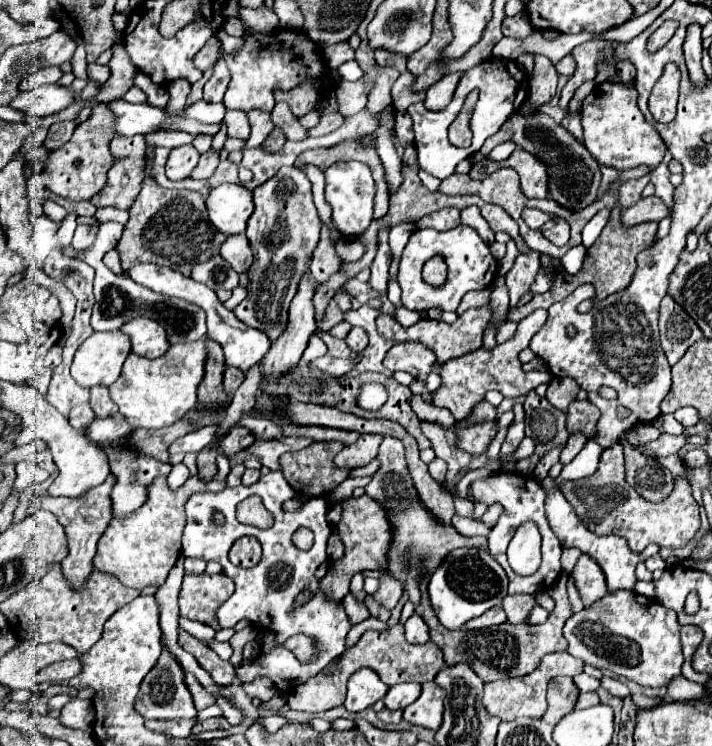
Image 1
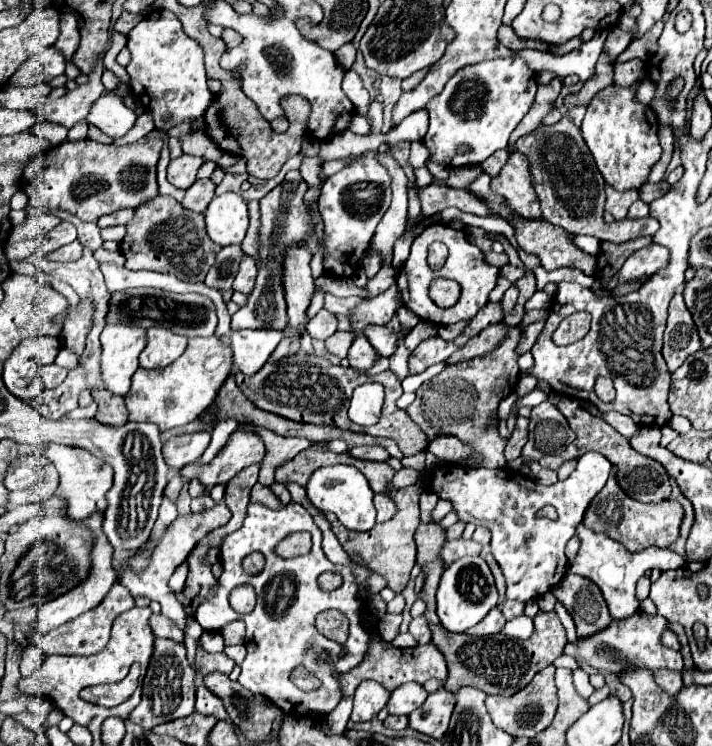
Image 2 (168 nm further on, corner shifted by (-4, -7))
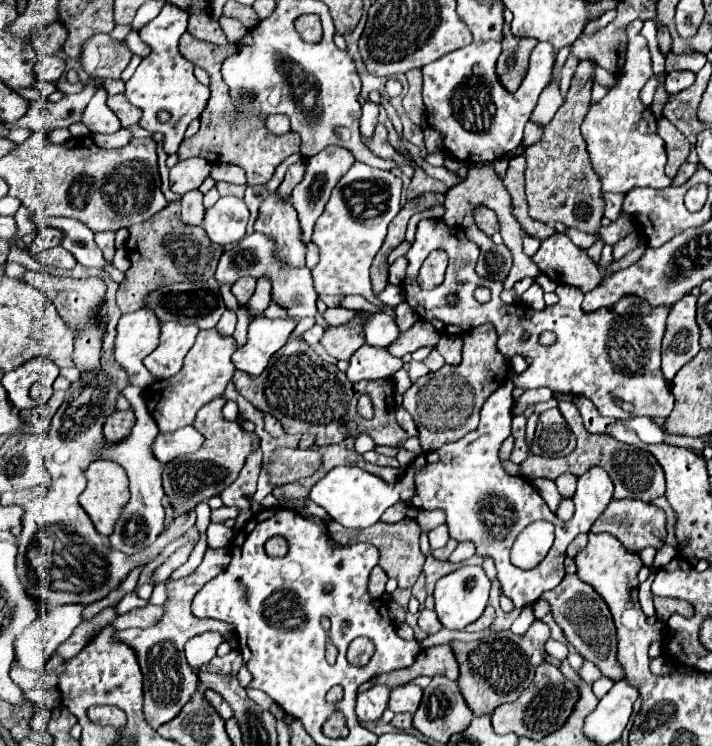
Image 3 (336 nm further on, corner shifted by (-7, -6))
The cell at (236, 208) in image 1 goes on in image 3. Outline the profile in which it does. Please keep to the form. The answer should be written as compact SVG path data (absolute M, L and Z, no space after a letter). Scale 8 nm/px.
M224 196L206 210L202 226L212 242L220 246L238 244L246 236L248 216L248 206L240 198Z

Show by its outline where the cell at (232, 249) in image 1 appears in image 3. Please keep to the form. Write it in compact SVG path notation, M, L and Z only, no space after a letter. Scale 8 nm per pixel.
M244 276L232 286L232 294L238 298L240 304L246 304L250 300L250 296L254 294L254 288L256 288L256 278Z

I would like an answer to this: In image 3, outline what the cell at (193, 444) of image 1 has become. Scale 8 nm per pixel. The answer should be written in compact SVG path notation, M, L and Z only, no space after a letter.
M186 426L170 434L158 434L156 442L152 444L152 452L162 464L166 464L178 456L194 454L196 450L200 450L202 444L204 436L194 426Z

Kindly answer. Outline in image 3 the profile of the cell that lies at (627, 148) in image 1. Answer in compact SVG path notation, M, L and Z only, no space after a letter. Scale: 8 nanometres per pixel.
M634 20L626 28L628 36L628 56L618 84L596 104L590 106L584 122L582 136L588 144L588 154L594 172L602 180L602 192L630 192L634 188L666 188L670 178L664 174L666 150L664 140L656 132L656 116L640 100L640 90L652 76L652 60L648 52L648 42L640 34L642 20Z

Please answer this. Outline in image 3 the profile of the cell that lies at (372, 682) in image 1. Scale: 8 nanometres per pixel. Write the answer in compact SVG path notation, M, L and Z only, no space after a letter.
M372 686L370 690L358 694L356 700L356 716L360 722L368 722L368 720L378 720L382 716L382 712L386 710L390 698L390 688L386 686Z

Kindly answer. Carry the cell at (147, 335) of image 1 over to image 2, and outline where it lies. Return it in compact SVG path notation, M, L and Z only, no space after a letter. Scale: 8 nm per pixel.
M165 327L147 329L147 347L139 355L139 367L163 369L183 355L187 347L185 335L177 335Z

